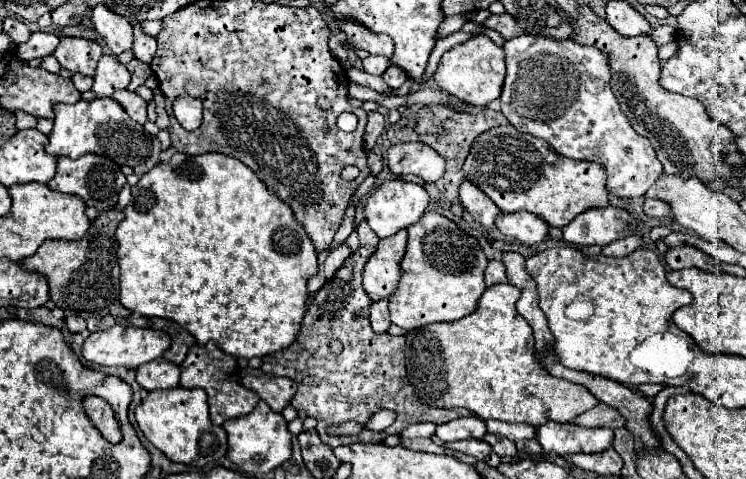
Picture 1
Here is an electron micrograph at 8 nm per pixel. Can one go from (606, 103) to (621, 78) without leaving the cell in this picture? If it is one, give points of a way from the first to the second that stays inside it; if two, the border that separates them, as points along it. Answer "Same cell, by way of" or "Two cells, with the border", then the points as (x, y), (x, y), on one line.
Two cells, with the border (579, 44), (598, 48), (600, 52), (608, 56), (611, 72), (610, 88), (622, 112), (630, 121), (632, 128), (639, 135), (645, 136), (648, 139)

